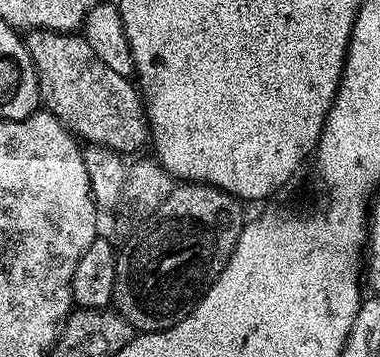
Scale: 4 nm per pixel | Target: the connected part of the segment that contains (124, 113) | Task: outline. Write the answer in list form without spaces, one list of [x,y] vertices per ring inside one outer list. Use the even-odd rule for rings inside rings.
[[[31,30],[25,35],[24,41],[28,56],[38,74],[38,96],[41,105],[49,113],[56,115],[67,130],[85,143],[106,146],[123,156],[133,155],[138,152],[133,150],[147,145],[150,128],[146,120],[146,107],[137,85],[130,78],[120,76],[120,72],[112,72],[112,68],[108,68],[108,64],[104,64],[104,60],[100,60],[100,56],[92,52],[92,48],[81,33]]]

